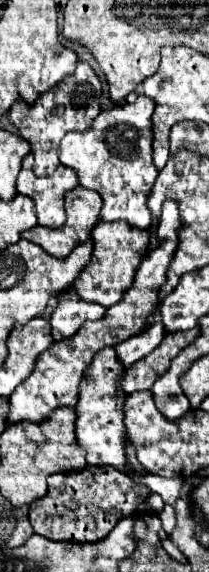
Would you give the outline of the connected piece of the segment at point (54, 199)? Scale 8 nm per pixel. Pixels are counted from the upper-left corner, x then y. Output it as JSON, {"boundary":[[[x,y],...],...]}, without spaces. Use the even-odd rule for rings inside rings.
{"boundary":[[[30,156],[22,160],[22,170],[18,174],[16,188],[20,194],[34,198],[36,202],[36,216],[40,226],[62,226],[66,222],[64,210],[64,194],[80,186],[78,174],[68,166],[58,166],[54,176],[38,178],[32,174]]]}

